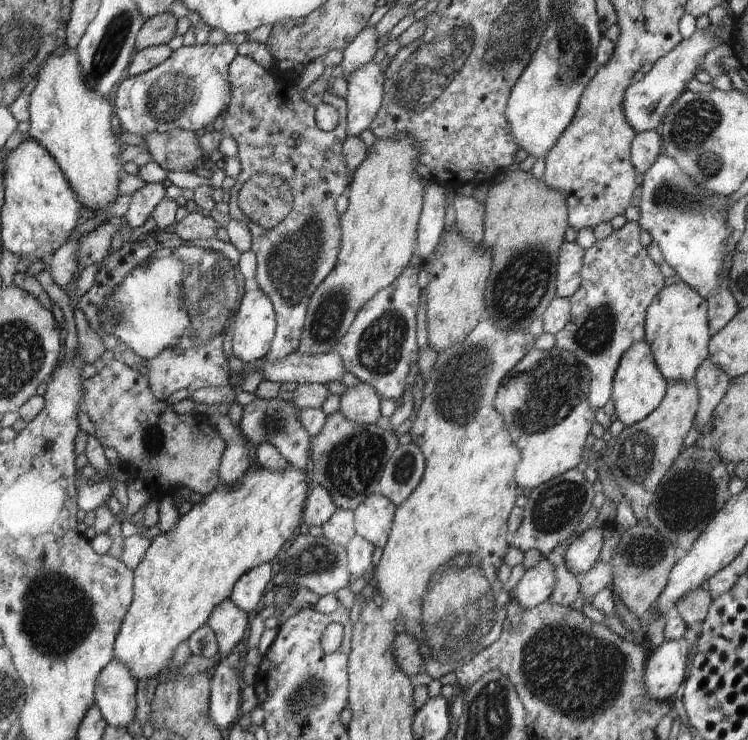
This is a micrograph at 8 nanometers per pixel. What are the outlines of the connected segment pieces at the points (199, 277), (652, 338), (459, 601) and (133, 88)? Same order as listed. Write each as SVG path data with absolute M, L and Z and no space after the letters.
M157 230L150 234L149 238L142 242L128 242L121 246L119 250L111 250L106 258L100 263L101 268L97 272L93 285L80 295L77 308L84 311L84 316L89 325L96 330L102 326L102 330L96 330L102 334L100 338L104 341L105 347L113 352L116 360L122 361L130 368L136 369L136 372L143 374L149 382L150 390L153 395L161 401L166 401L167 397L178 390L198 390L199 388L208 388L208 386L228 386L230 366L226 361L222 348L223 337L221 330L228 330L233 326L235 315L240 307L240 302L245 294L245 277L238 271L238 261L241 252L232 246L232 243L219 241L215 236L212 238L200 238L200 240L183 240L175 232L170 233Z
M684 281L664 285L647 308L645 341L650 345L653 359L664 375L666 382L693 381L696 370L709 356L708 343L711 337L707 315L707 300Z
M484 318L465 336L463 341L456 341L450 348L437 353L435 367L425 380L422 392L422 403L416 412L416 418L409 430L411 442L421 448L425 456L425 471L421 481L408 498L396 507L391 531L387 543L383 546L383 554L375 570L372 570L373 584L384 600L397 604L405 621L406 633L416 640L420 654L425 660L425 672L433 679L439 679L460 668L465 662L472 660L483 648L494 644L500 638L503 622L507 615L507 606L510 602L510 593L503 588L503 583L498 579L498 568L504 564L505 552L509 545L510 532L508 519L511 510L515 507L514 502L520 494L516 484L514 473L517 464L521 461L520 449L513 443L502 415L496 412L495 398L502 379L531 351L535 346L535 337L528 329L520 331L502 331L493 320Z
M234 43L182 45L152 70L122 80L112 99L114 115L118 116L121 128L144 136L174 129L198 132L210 126L218 116L223 116L231 99L229 66L236 55Z

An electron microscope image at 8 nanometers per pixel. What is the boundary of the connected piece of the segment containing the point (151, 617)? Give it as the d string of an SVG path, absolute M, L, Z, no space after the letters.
M258 462L253 463L237 483L233 486L218 483L210 494L193 504L188 513L179 516L170 530L161 531L151 540L142 562L133 570L133 601L115 640L115 657L129 668L137 682L155 678L168 666L179 644L207 624L214 607L229 598L242 575L278 557L282 546L298 533L310 486L301 468L288 465L270 470Z

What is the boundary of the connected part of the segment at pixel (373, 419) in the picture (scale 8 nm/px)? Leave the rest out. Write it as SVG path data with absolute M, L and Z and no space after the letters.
M369 384L347 387L339 397L340 412L353 423L374 424L380 420L382 398Z

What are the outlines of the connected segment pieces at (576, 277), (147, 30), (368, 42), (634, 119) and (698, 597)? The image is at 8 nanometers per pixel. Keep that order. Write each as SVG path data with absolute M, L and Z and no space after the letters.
M576 241L562 243L555 282L558 297L570 298L580 288L584 253Z
M166 11L146 19L135 38L135 51L156 45L167 45L175 37L178 18Z
M375 26L364 27L358 36L343 50L343 72L344 78L354 72L357 68L368 64L376 54L376 43L379 36L375 31Z
M708 25L707 29L696 29L689 38L682 39L671 51L653 64L649 73L642 75L638 82L633 81L626 89L623 111L628 124L636 133L656 131L668 107L686 90L686 85L701 70L704 56L709 50L729 42L732 29Z
M698 587L687 592L674 606L674 613L697 634L701 631L704 619L707 617L710 603L713 601L709 590Z

